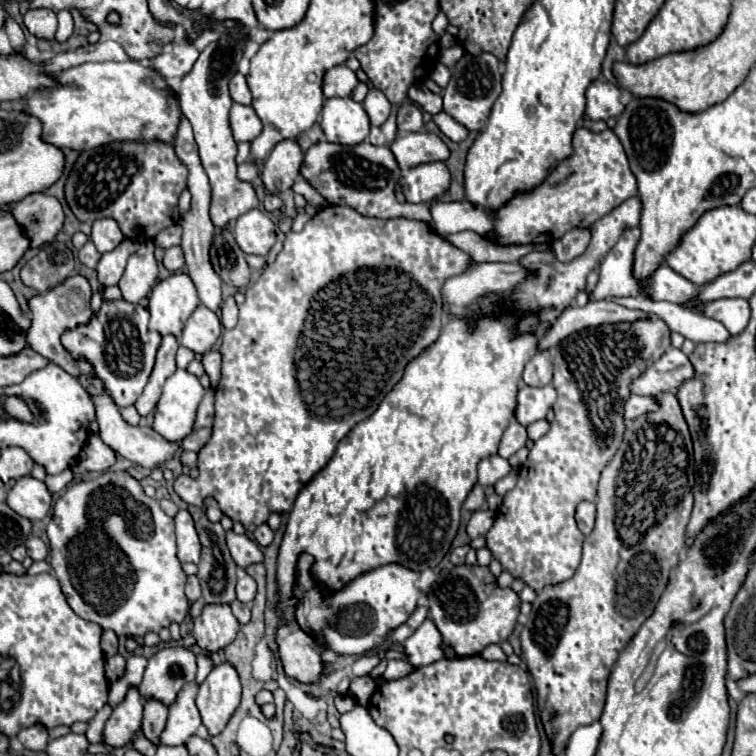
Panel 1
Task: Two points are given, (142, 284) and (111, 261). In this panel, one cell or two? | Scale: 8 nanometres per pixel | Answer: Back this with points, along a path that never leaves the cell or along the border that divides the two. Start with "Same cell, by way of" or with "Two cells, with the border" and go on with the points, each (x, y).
Two cells, with the border (118, 285), (120, 278), (124, 275), (128, 258), (137, 252), (139, 243)

